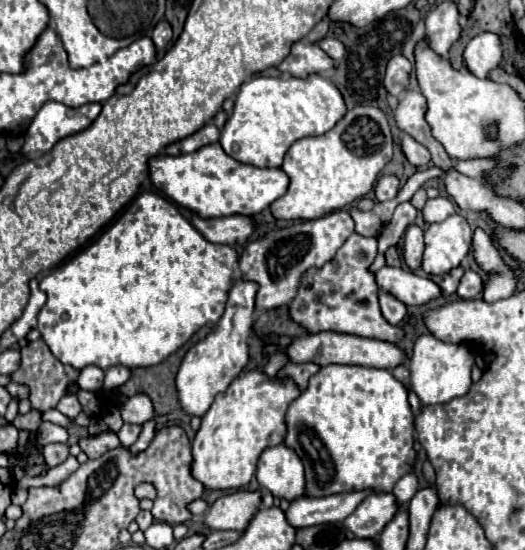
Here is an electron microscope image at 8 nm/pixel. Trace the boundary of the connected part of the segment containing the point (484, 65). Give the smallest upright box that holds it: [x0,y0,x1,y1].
[464,33,502,79]

